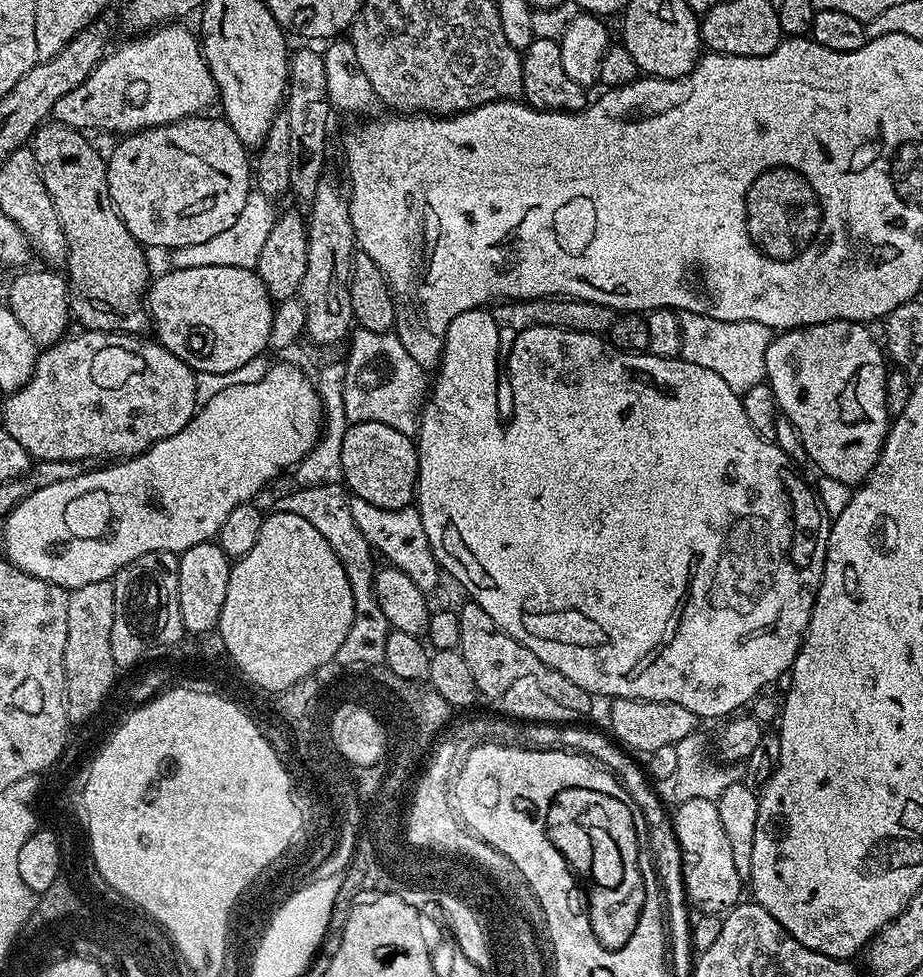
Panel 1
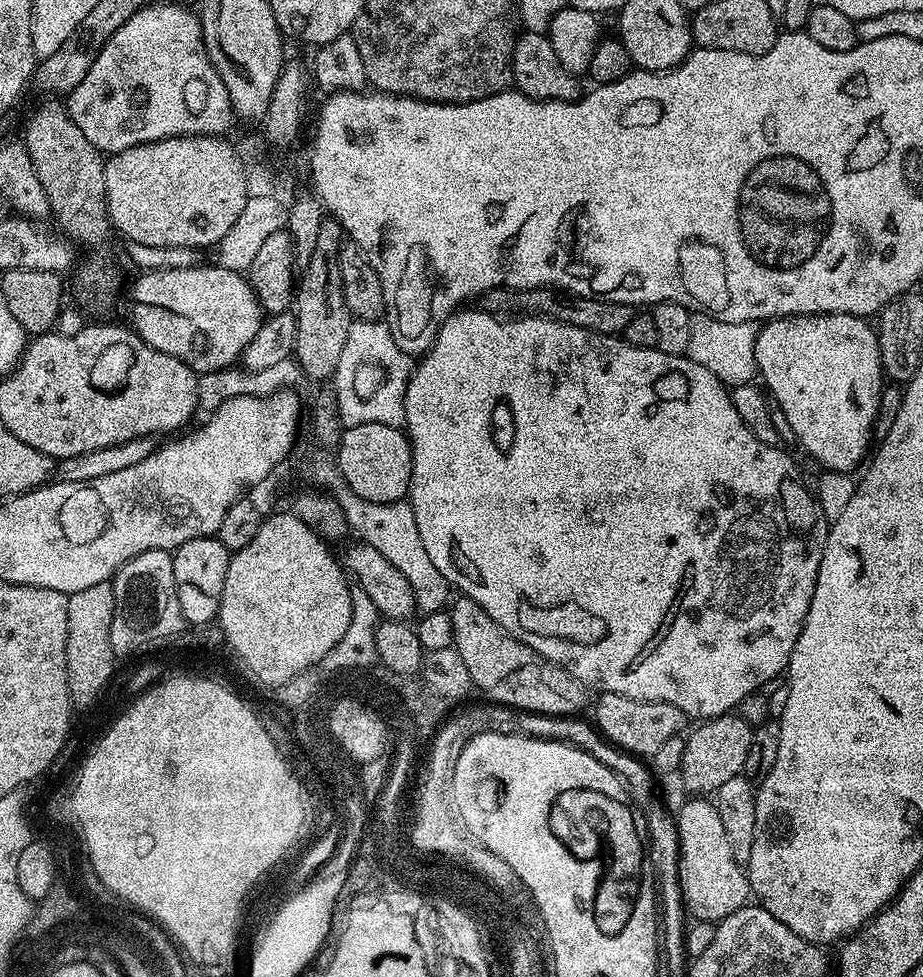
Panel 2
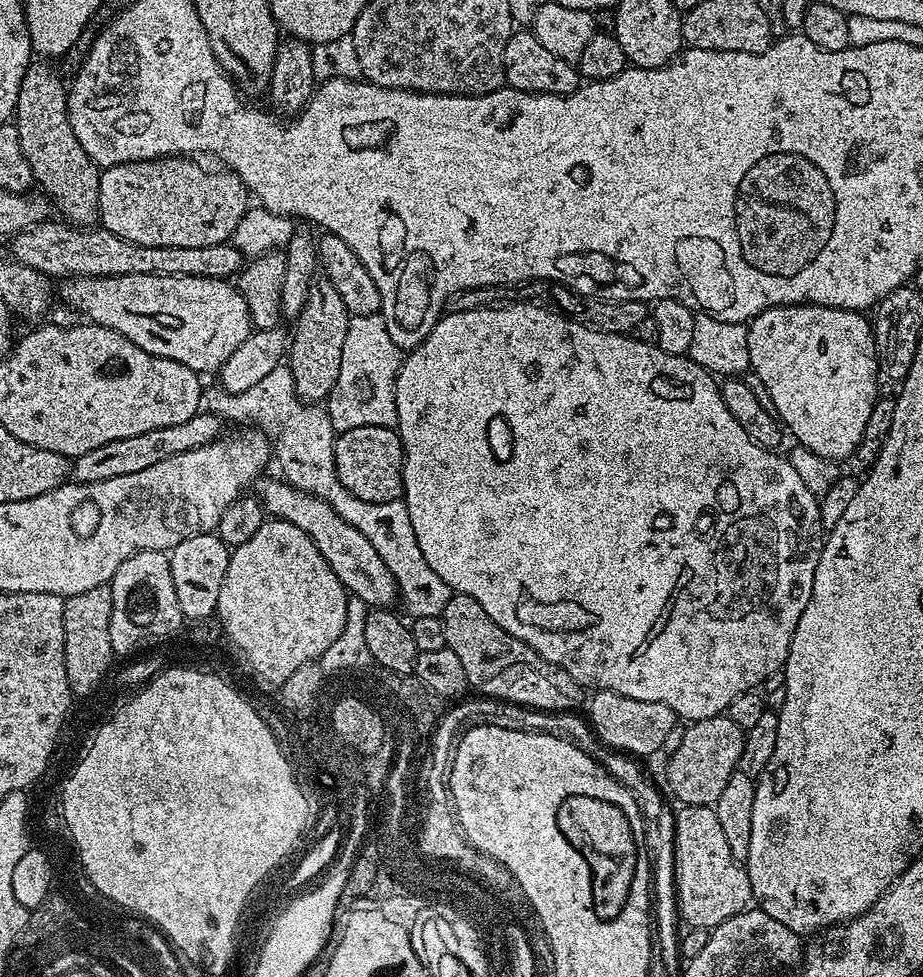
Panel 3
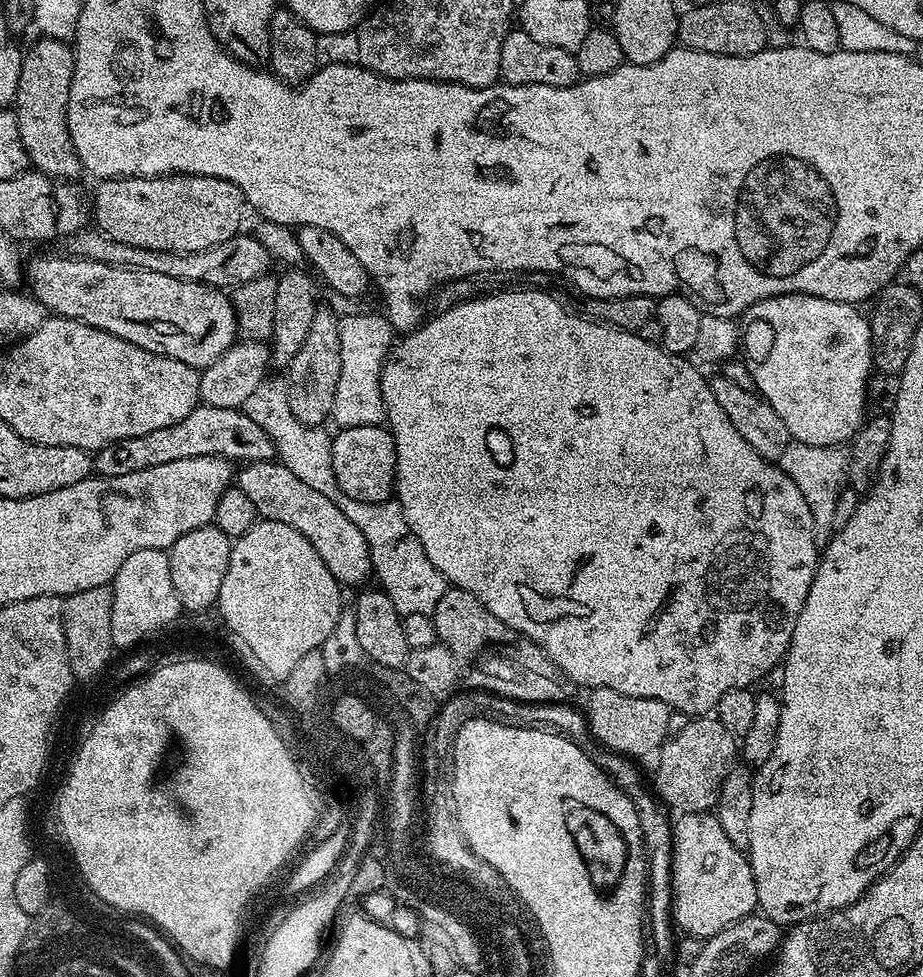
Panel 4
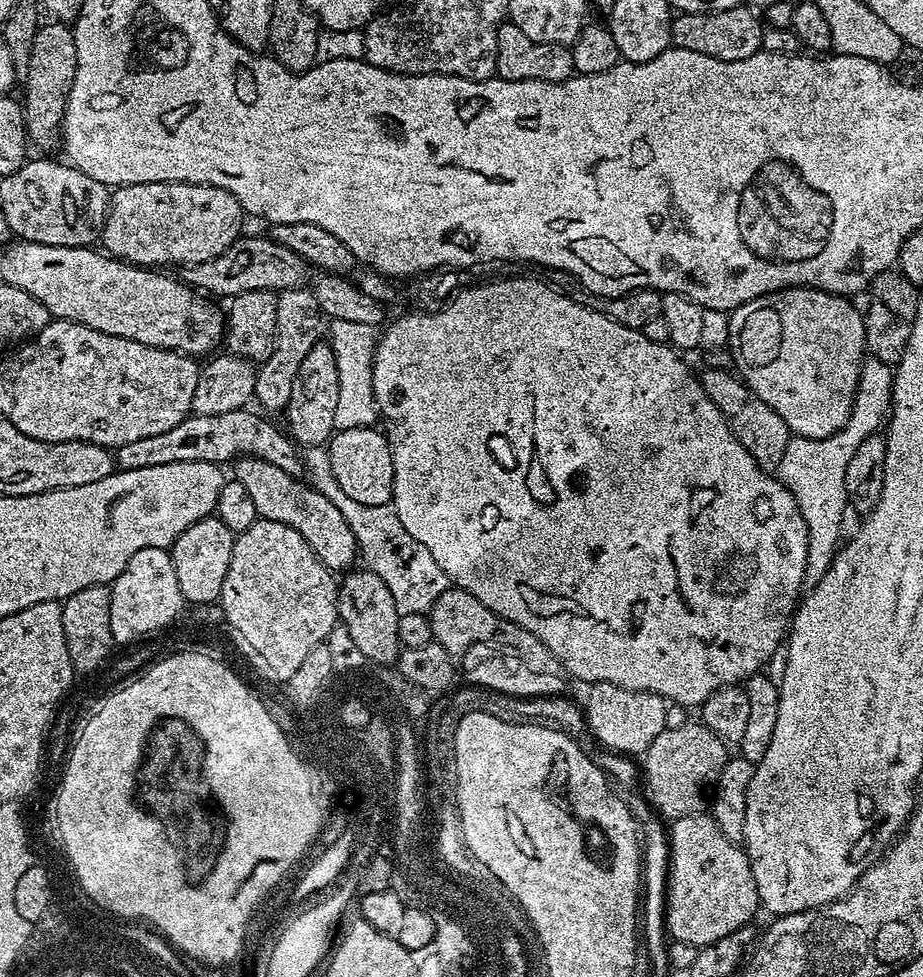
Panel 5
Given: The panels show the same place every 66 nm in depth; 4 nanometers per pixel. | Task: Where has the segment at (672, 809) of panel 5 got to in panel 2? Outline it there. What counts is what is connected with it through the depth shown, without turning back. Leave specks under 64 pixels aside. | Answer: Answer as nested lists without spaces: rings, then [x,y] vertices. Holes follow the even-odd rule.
[[[739,714],[714,716],[697,725],[692,733],[687,733],[678,778],[688,794],[712,794],[718,786],[722,786],[722,782],[743,773],[753,725],[745,722]]]

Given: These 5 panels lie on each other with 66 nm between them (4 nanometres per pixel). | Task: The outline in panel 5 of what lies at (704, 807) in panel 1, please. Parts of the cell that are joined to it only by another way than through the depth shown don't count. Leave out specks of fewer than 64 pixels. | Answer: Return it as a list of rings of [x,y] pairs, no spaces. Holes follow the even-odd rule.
[[[701,814],[698,816],[687,816],[686,818],[678,818],[671,821],[668,833],[668,891],[666,893],[666,927],[669,937],[678,942],[690,942],[695,948],[702,949],[708,944],[718,942],[720,938],[726,938],[726,934],[734,934],[734,930],[749,927],[755,918],[756,912],[761,911],[760,899],[758,898],[758,886],[754,886],[754,874],[750,870],[750,862],[748,854],[737,841],[726,838],[726,834],[722,834],[722,830],[718,830],[715,820],[711,815]]]

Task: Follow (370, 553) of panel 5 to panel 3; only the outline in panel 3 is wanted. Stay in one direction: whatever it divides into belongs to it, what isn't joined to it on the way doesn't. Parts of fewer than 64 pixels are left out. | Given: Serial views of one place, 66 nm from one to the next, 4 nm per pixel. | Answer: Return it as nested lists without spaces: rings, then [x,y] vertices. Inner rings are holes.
[[[287,363],[274,366],[266,378],[261,378],[254,386],[241,392],[227,392],[219,386],[205,387],[202,404],[207,411],[220,417],[221,421],[250,420],[257,424],[272,439],[276,460],[280,463],[279,475],[288,483],[306,494],[322,498],[341,518],[346,518],[354,530],[359,530],[378,550],[386,570],[394,576],[399,603],[409,612],[409,617],[439,616],[446,602],[454,594],[452,589],[430,570],[430,562],[422,555],[418,538],[414,538],[414,526],[410,523],[410,510],[406,510],[403,499],[390,502],[362,502],[358,494],[350,494],[346,486],[336,476],[336,437],[338,433],[328,417],[328,409],[323,403],[305,403],[297,395],[294,374]]]

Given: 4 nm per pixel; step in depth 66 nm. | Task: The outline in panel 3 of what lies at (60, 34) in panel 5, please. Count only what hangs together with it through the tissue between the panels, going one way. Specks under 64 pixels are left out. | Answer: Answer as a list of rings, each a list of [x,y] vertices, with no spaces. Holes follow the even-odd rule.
[[[48,62],[29,64],[18,90],[14,123],[22,138],[22,154],[30,162],[33,181],[41,184],[43,195],[61,212],[65,221],[76,226],[92,226],[100,218],[101,167],[78,142],[70,115],[70,92]]]

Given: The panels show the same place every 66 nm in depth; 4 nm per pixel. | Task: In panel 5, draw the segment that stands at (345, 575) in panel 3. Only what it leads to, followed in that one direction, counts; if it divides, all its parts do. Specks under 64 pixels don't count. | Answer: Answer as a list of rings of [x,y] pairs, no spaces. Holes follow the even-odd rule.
[[[241,456],[235,461],[234,467],[234,479],[246,486],[259,519],[282,522],[282,526],[298,530],[298,534],[306,538],[310,550],[314,550],[314,554],[318,554],[320,561],[334,574],[343,573],[355,565],[352,563],[357,563],[354,530],[350,530],[346,518],[342,518],[342,510],[338,510],[338,506],[334,506],[326,494],[316,491],[301,477],[286,474],[286,470],[279,466],[270,466],[270,462],[262,462],[262,458]]]

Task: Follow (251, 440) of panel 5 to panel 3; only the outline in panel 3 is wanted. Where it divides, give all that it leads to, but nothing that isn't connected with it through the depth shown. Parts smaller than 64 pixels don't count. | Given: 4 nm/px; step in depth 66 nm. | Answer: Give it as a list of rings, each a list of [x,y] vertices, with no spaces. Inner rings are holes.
[[[201,410],[196,415],[186,418],[186,422],[178,422],[178,426],[158,426],[158,430],[146,430],[146,434],[133,434],[131,438],[114,438],[114,442],[106,442],[106,446],[97,446],[94,450],[86,450],[86,454],[75,457],[70,464],[70,476],[77,484],[90,482],[106,482],[106,478],[123,478],[126,474],[138,474],[138,470],[146,470],[154,466],[154,462],[162,462],[186,450],[194,450],[198,446],[209,444],[221,435],[222,421],[210,411]]]

